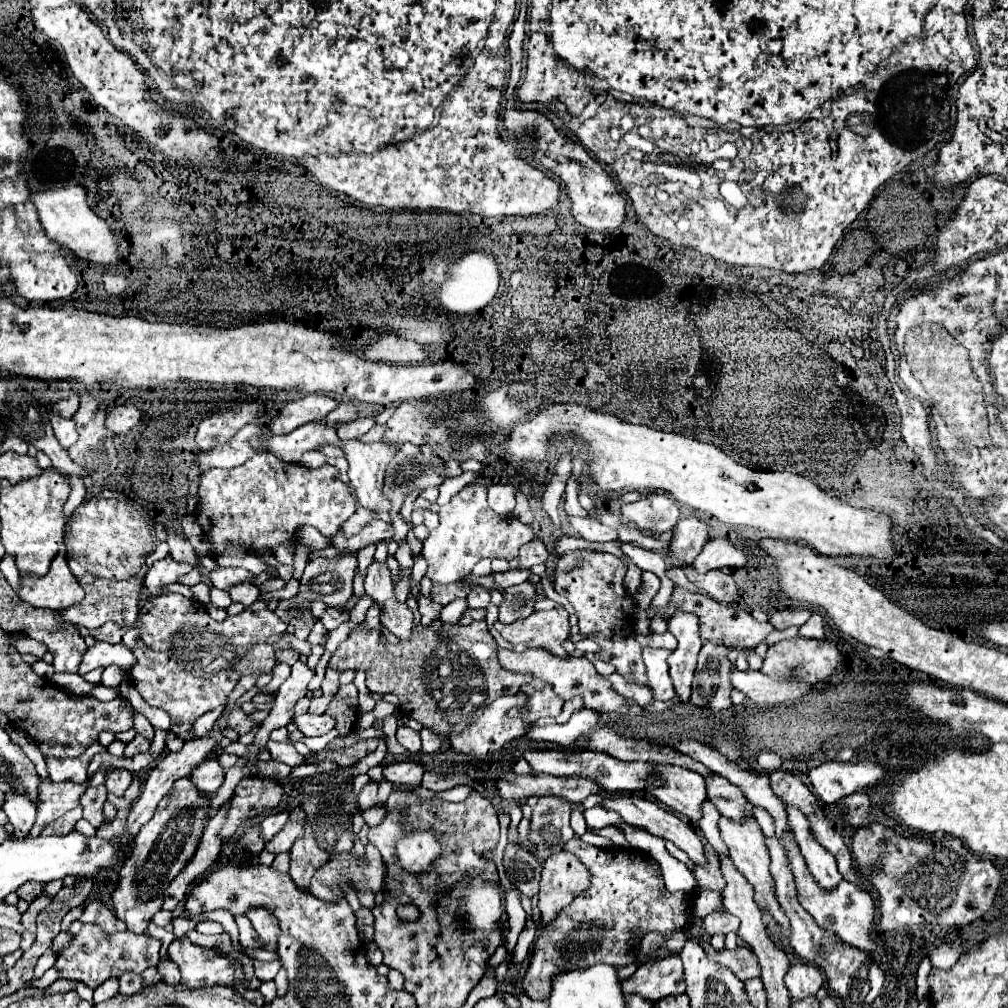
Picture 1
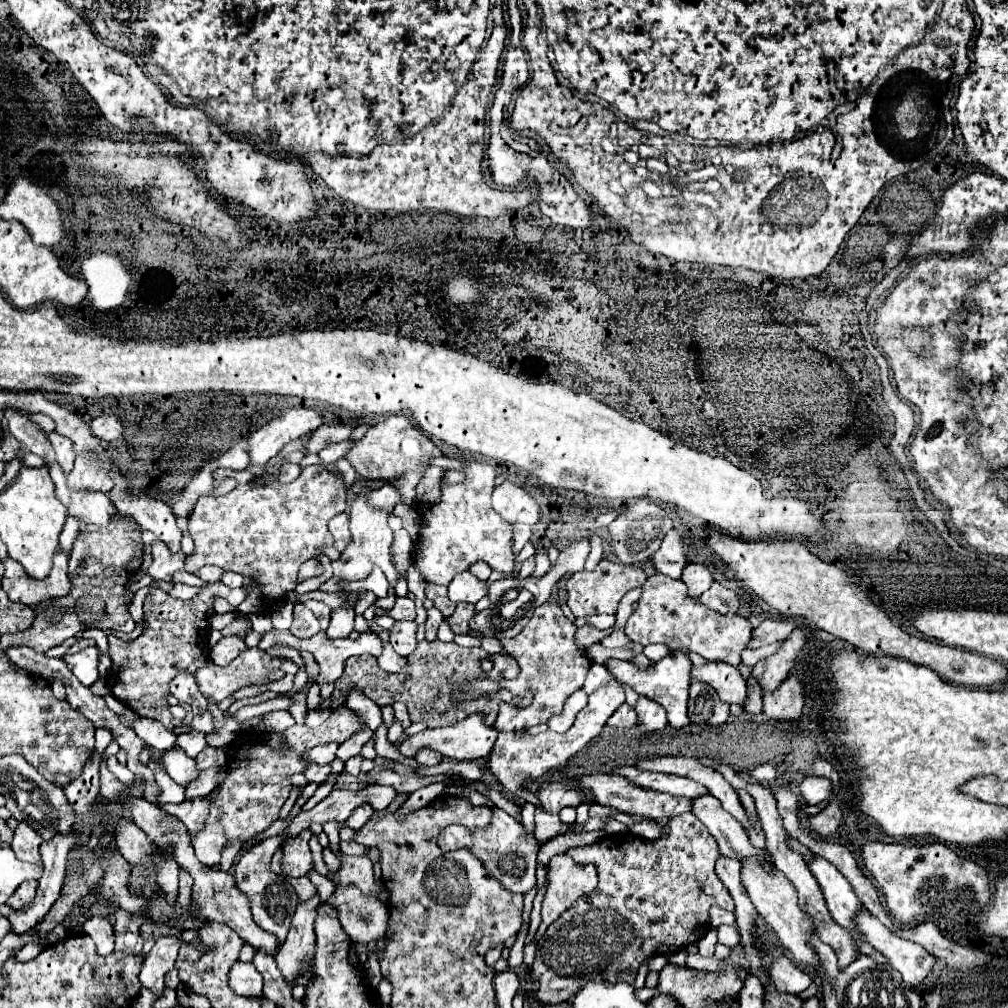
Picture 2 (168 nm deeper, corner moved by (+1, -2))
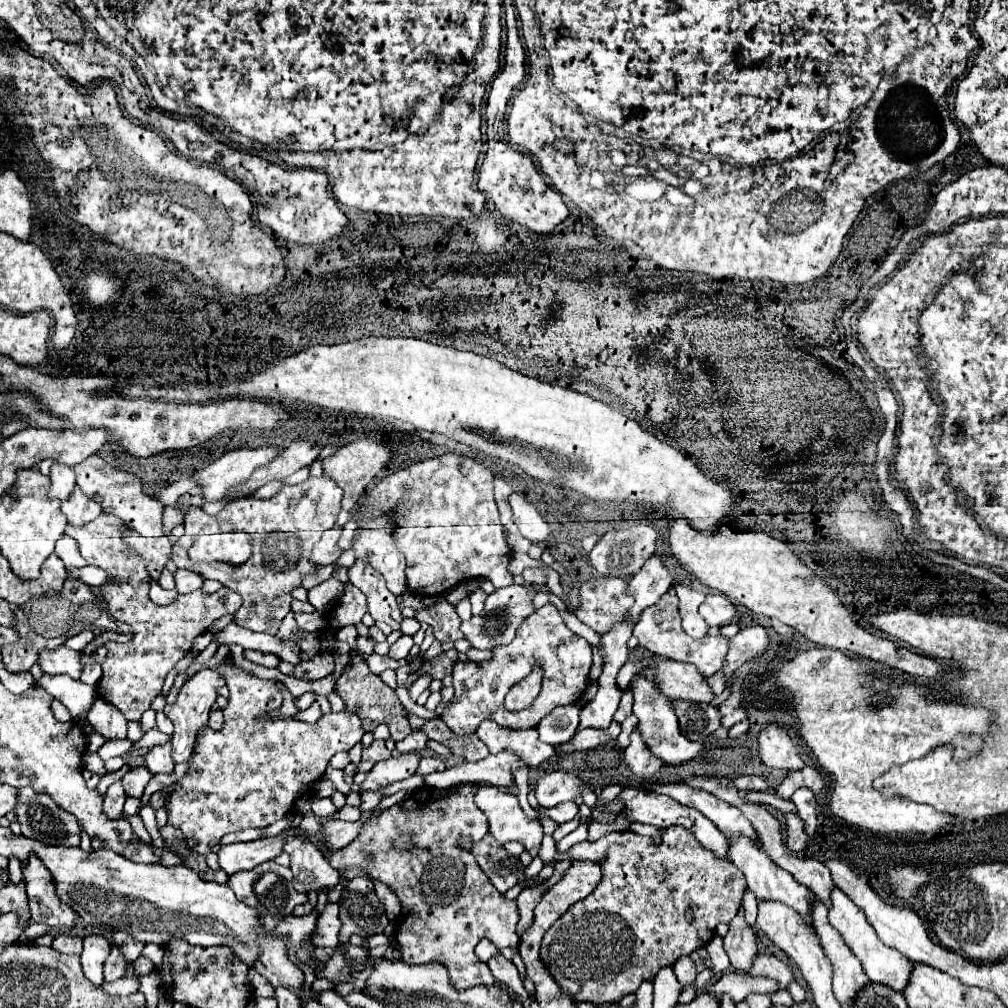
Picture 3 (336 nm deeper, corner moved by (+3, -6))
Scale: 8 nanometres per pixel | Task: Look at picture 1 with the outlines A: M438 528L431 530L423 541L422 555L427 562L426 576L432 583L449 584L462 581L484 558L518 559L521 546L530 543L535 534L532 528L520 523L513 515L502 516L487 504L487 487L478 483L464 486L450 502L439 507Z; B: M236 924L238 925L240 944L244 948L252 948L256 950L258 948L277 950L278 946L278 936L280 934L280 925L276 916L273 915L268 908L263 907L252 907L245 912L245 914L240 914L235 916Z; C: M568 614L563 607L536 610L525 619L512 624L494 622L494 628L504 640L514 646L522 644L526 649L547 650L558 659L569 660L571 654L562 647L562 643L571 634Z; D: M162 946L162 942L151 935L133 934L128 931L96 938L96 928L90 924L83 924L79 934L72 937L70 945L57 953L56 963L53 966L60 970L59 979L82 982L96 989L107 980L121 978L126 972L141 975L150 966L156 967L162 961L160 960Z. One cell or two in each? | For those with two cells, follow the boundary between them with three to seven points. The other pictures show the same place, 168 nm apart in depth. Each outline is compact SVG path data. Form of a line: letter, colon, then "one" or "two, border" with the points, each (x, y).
A: one
B: two, border (244, 915), (249, 919), (263, 947)
C: one
D: one

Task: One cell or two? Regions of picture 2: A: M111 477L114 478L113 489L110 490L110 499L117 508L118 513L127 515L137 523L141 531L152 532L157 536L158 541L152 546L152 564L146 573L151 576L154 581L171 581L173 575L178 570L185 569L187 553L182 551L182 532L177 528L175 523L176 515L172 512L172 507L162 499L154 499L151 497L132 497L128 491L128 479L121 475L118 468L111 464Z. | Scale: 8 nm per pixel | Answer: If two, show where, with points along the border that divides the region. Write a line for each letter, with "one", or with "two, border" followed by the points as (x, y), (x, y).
A: two, border (158, 541), (162, 541), (173, 551), (181, 551)

